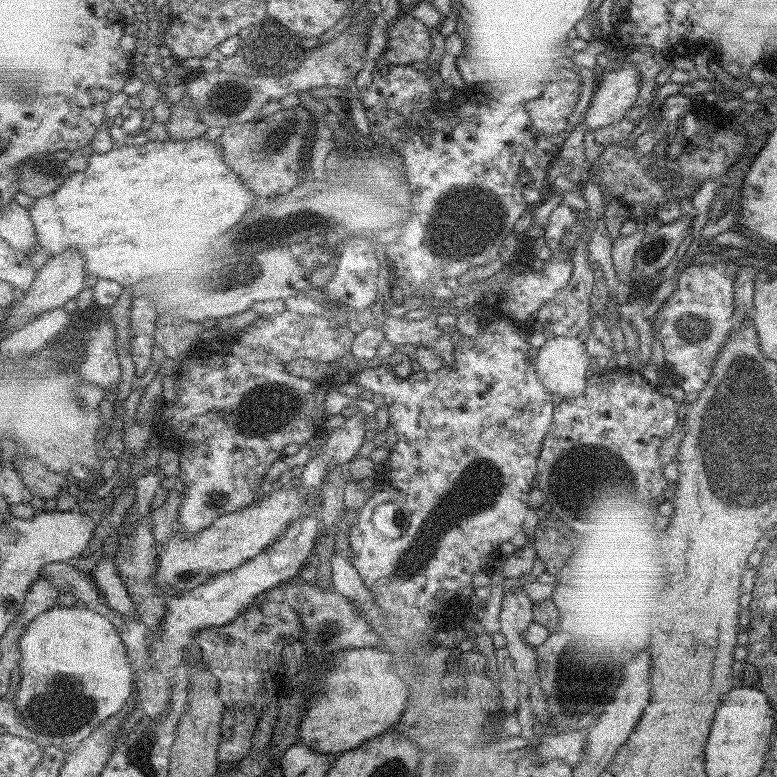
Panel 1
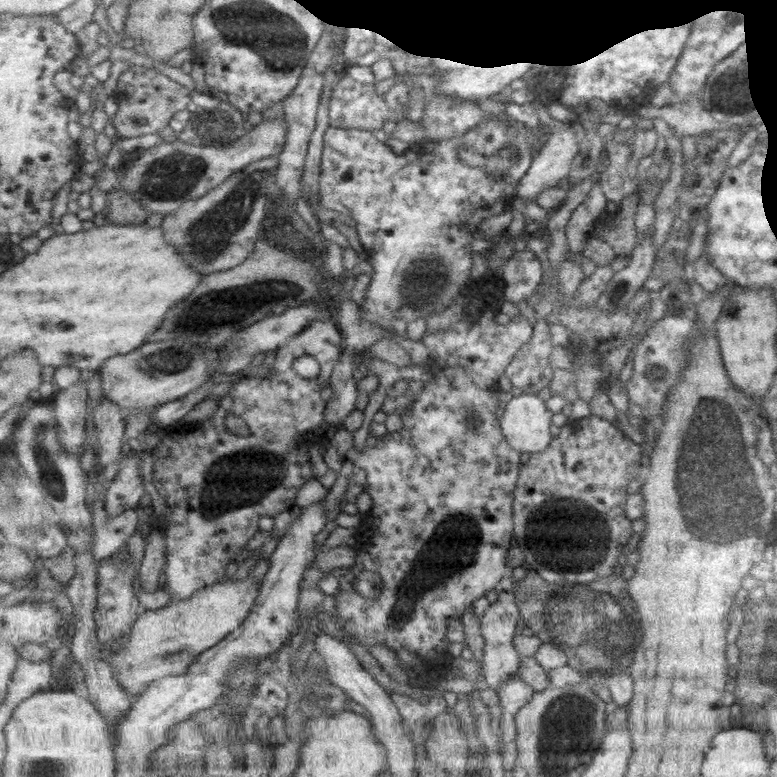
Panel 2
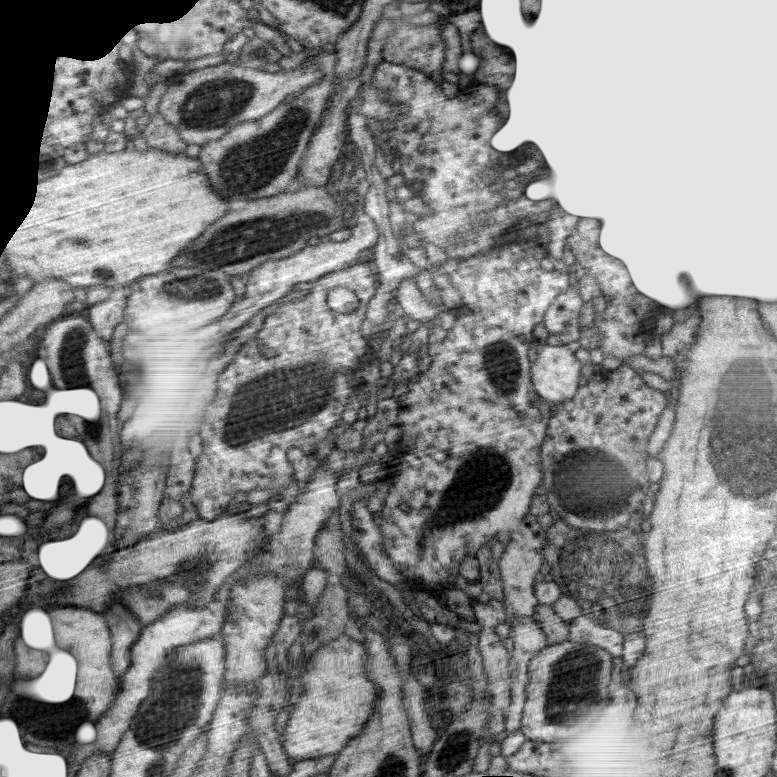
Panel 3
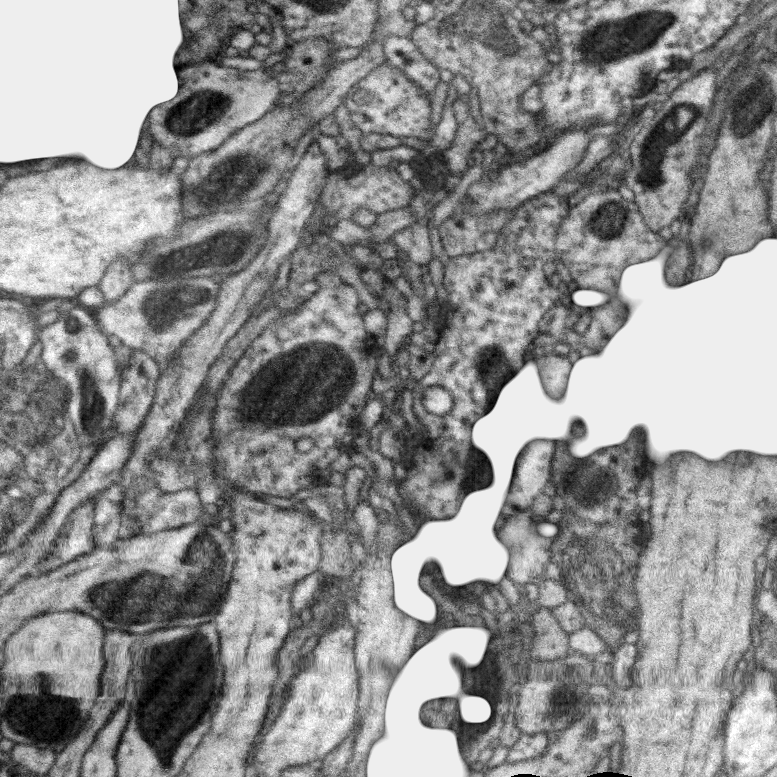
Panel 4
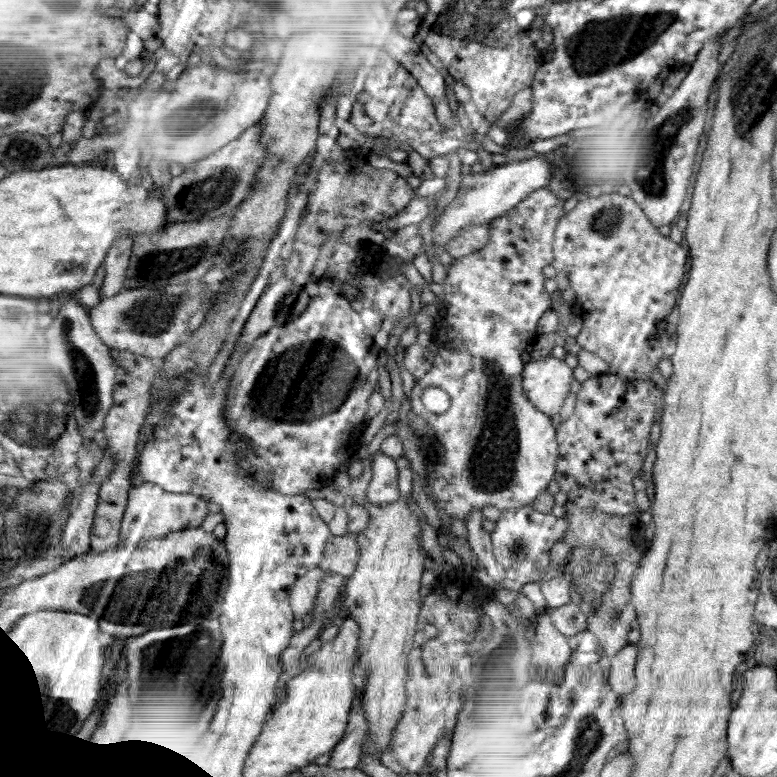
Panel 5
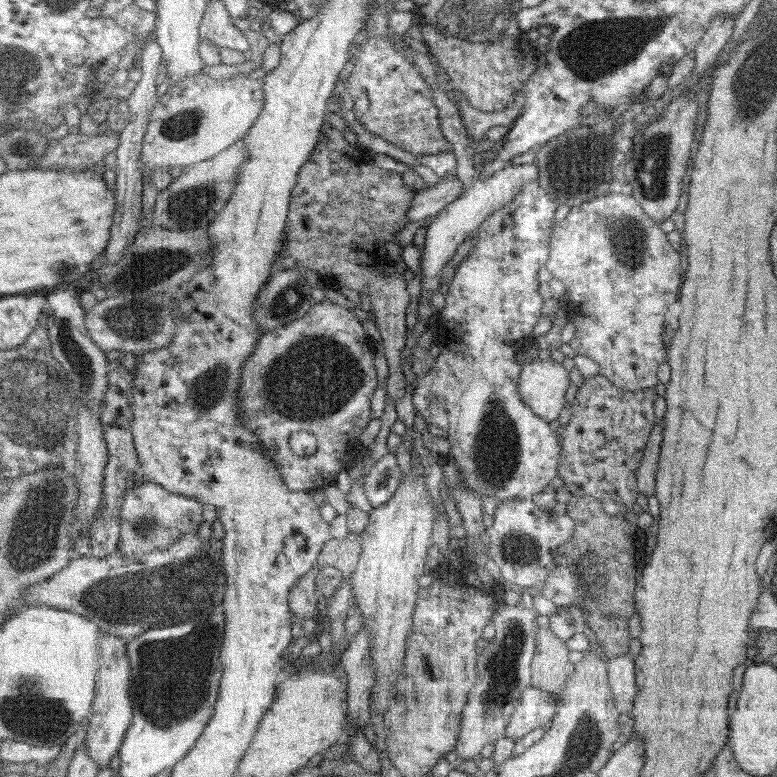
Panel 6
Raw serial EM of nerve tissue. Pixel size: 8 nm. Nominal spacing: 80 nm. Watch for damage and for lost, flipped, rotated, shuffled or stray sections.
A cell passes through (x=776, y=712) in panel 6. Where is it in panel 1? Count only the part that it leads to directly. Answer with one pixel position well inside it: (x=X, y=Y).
(x=743, y=727)

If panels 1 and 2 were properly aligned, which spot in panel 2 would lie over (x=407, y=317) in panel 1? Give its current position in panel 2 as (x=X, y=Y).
(x=372, y=381)

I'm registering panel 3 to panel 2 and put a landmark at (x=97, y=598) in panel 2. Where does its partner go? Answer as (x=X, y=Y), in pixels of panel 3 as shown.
(x=119, y=516)

